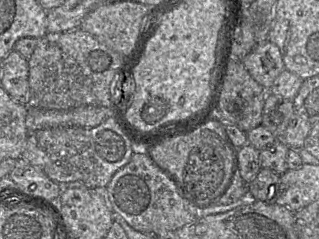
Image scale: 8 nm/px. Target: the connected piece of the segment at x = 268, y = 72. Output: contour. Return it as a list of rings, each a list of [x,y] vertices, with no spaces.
[[[269,40],[263,44],[257,44],[243,59],[243,64],[253,79],[266,90],[285,70],[280,49]]]

